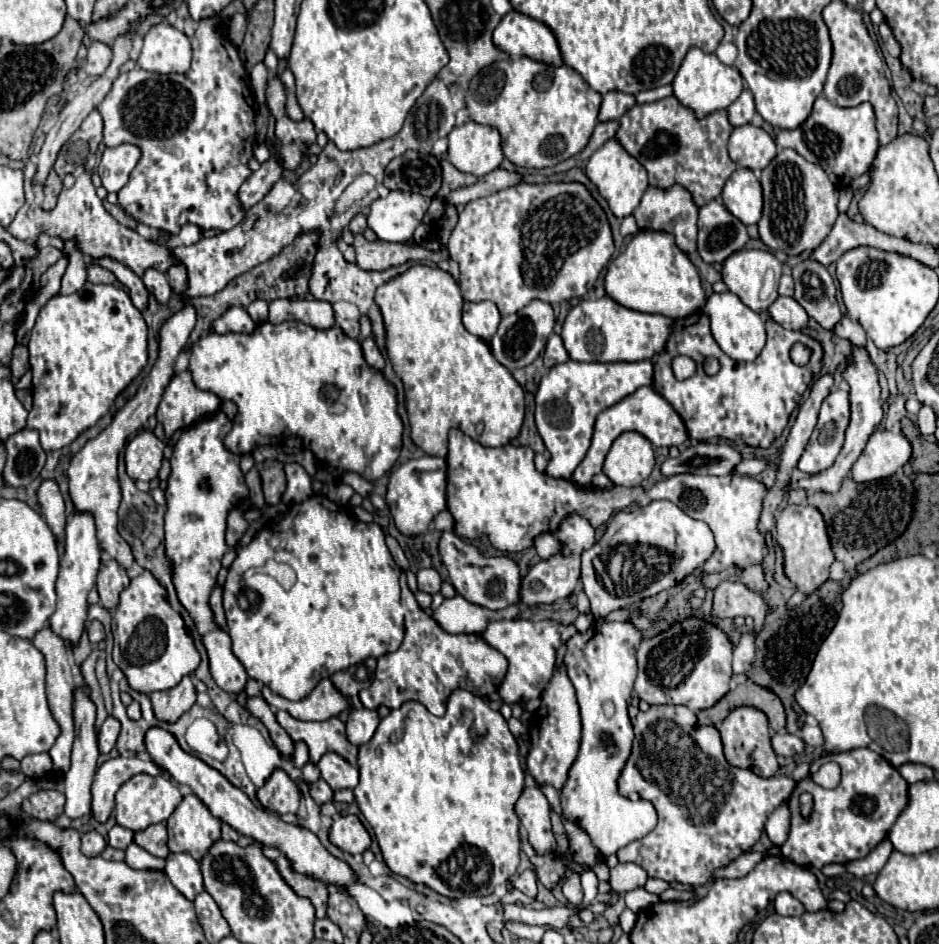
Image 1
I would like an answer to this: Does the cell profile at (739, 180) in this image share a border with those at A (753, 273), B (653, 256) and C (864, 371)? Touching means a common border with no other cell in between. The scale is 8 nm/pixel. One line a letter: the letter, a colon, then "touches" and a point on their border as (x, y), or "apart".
A: apart
B: apart
C: apart

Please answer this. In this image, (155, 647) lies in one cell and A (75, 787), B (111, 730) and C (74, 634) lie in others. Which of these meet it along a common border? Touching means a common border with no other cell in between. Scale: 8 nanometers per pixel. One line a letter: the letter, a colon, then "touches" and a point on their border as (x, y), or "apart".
A: apart
B: apart
C: apart

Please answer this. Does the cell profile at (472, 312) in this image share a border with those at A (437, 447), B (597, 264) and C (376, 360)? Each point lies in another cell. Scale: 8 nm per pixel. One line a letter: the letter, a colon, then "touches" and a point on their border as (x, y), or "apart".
A: touches (467, 329)
B: touches (486, 300)
C: apart

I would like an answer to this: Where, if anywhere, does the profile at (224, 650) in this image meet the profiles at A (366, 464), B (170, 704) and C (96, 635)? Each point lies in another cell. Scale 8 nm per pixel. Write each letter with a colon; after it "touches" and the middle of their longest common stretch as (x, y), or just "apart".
A: touches (224, 443)
B: apart
C: apart

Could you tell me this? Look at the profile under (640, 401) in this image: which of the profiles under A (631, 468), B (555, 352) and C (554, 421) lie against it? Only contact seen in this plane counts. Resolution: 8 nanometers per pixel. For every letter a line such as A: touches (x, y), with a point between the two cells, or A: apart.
A: touches (617, 437)
B: apart
C: touches (596, 418)

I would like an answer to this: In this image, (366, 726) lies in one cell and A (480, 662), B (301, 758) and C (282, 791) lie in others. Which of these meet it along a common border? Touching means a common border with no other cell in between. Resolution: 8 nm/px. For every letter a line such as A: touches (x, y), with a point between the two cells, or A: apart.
A: touches (367, 707)
B: apart
C: apart

